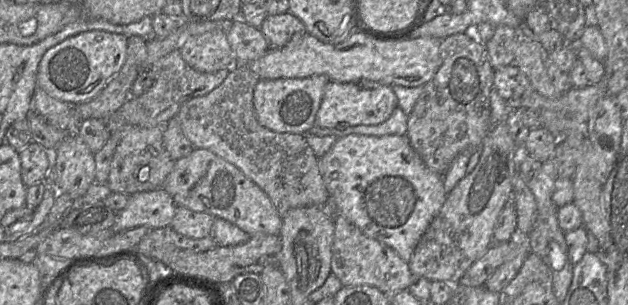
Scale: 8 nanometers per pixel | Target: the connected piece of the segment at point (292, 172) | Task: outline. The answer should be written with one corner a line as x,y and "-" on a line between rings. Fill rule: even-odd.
235,61
226,79
204,96
185,102
175,115
186,138
194,148
206,149
235,165
270,198
280,216
289,210
307,206
326,206
330,202
320,171
319,158
305,135
278,133
259,124
253,105
254,88
261,79
246,65

